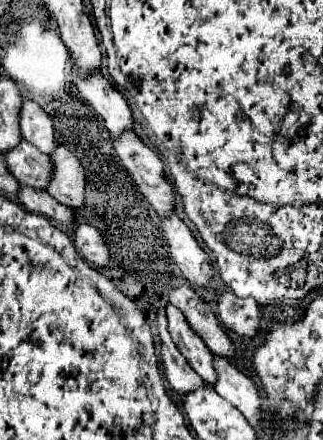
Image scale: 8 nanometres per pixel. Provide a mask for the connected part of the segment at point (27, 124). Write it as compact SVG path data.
M24 100L22 112L20 112L20 128L24 140L34 144L40 152L52 154L56 150L56 140L54 140L54 126L50 116L32 100Z

